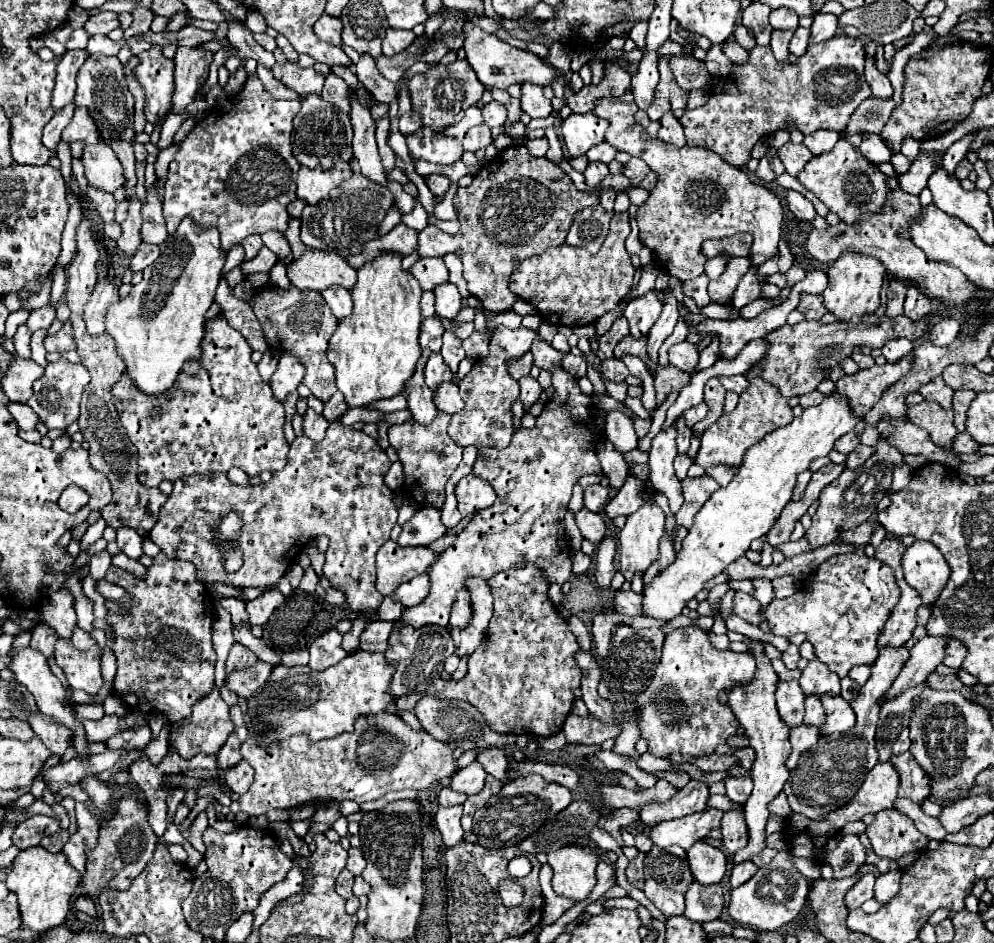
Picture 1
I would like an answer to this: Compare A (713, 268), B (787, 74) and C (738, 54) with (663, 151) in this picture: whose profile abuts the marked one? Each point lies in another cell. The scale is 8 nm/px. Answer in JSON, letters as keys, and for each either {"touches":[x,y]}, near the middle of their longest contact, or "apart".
{"A":{"touches":[723,270]},"B":{"touches":[715,153]},"C":"apart"}

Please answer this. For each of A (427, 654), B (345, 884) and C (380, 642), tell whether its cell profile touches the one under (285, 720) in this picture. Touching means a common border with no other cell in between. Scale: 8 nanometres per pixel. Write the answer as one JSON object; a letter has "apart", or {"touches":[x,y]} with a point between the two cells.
{"A":{"touches":[391,676]},"B":"apart","C":{"touches":[371,651]}}

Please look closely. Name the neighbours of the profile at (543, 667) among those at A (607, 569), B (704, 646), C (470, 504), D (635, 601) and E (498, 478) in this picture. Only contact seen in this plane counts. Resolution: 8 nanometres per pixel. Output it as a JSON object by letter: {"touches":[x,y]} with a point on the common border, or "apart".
{"A":"apart","B":"apart","C":"apart","D":"apart","E":{"touches":[524,563]}}

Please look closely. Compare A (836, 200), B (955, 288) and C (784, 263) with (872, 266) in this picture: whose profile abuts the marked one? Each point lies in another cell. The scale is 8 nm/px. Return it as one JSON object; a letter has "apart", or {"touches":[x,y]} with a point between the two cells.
{"A":"apart","B":{"touches":[860,253]},"C":"apart"}

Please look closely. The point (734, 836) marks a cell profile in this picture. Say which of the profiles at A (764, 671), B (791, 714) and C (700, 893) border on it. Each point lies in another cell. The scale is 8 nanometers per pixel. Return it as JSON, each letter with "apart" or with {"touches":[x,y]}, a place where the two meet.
{"A":{"touches":[747,831]},"B":"apart","C":"apart"}

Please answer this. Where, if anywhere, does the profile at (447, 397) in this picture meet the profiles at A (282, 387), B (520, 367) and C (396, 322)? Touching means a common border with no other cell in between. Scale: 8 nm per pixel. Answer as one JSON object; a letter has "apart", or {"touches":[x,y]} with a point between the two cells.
{"A":"apart","B":"apart","C":"apart"}

